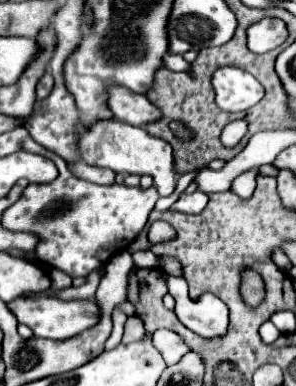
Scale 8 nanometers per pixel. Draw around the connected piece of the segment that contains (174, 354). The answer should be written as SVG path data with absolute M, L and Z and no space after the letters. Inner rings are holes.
M157 330L157 332L153 334L153 344L155 344L157 352L163 356L163 360L165 360L167 366L179 362L181 356L189 352L189 348L185 346L183 338L177 336L177 334L171 332L171 330Z

